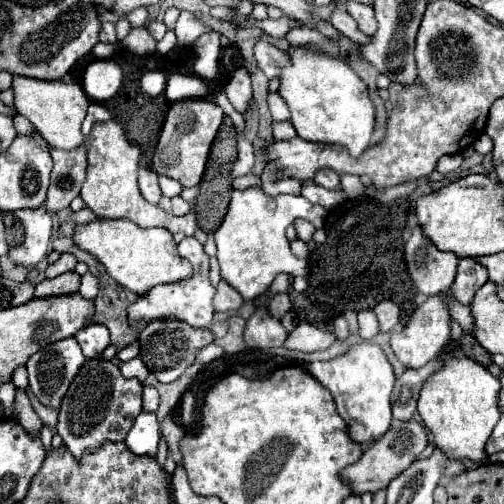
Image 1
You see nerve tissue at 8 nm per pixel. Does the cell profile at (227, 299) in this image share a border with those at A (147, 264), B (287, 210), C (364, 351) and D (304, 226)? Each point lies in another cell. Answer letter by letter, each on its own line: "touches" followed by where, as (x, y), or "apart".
A: apart
B: touches (234, 289)
C: apart
D: apart

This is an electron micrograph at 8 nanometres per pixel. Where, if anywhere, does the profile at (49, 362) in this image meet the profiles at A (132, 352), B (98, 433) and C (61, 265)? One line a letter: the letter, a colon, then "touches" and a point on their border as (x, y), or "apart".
A: apart
B: touches (69, 384)
C: apart

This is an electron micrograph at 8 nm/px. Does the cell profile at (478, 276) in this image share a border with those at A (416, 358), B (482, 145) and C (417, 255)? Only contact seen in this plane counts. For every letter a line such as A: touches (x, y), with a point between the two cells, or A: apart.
A: touches (453, 294)
B: apart
C: touches (455, 274)

